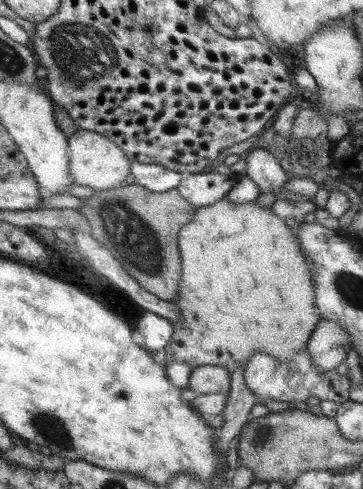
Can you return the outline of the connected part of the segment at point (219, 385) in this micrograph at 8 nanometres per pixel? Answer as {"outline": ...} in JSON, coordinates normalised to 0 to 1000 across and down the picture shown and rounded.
{"outline":[[[548,748],[529,755],[518,793],[540,806],[625,806],[634,798],[636,775],[625,751]]]}

